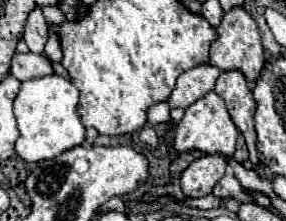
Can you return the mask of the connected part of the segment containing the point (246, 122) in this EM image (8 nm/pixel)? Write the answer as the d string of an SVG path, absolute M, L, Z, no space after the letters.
M239 70L221 72L221 76L217 78L217 84L215 84L215 92L225 100L227 110L229 110L235 126L245 136L249 160L253 162L253 166L257 166L259 164L259 152L255 148L257 134L255 134L255 126L253 126L255 100L253 100L249 86L247 86L245 76Z

